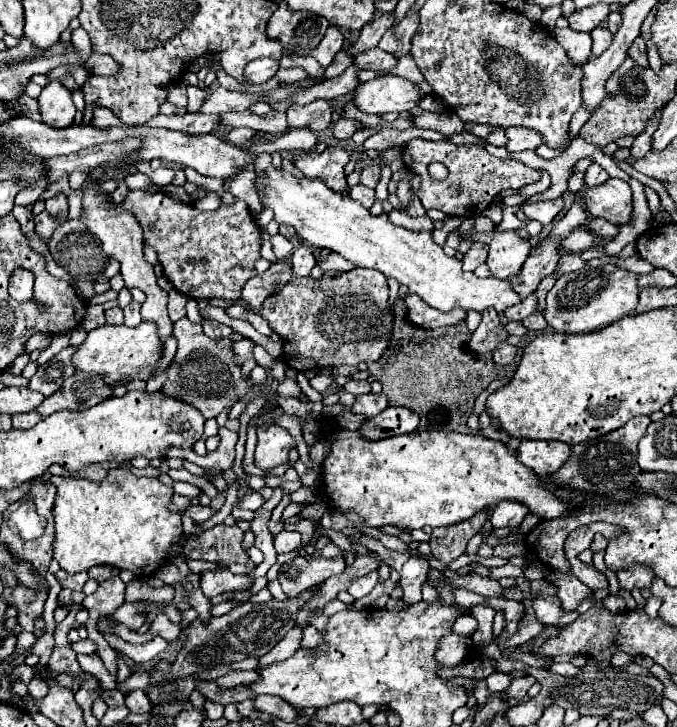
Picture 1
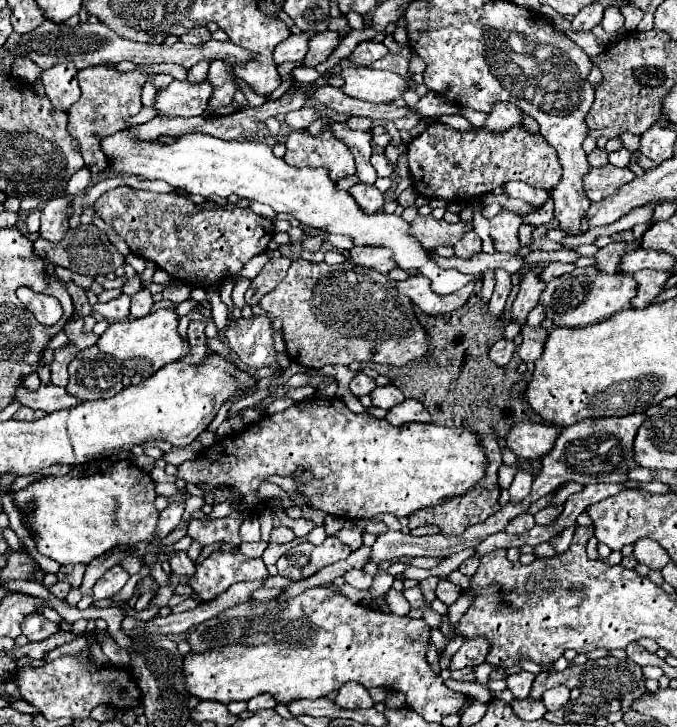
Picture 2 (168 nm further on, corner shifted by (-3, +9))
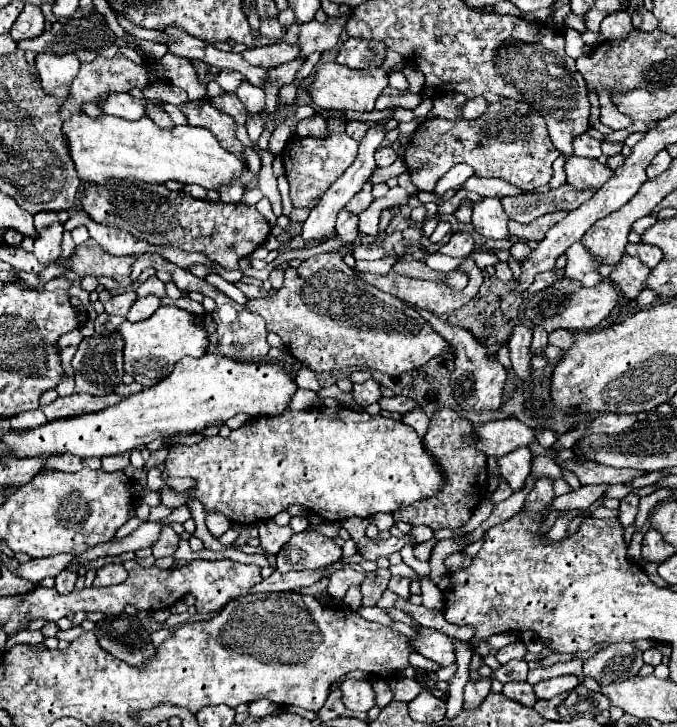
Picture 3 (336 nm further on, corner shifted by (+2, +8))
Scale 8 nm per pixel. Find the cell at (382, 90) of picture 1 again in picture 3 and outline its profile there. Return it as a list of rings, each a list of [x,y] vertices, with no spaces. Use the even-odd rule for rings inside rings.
[[[324,63],[320,65],[310,89],[312,101],[320,109],[354,109],[354,111],[372,111],[372,105],[376,97],[382,93],[382,89],[388,87],[388,73],[384,69],[362,69],[352,71],[348,67],[342,67],[338,63]]]

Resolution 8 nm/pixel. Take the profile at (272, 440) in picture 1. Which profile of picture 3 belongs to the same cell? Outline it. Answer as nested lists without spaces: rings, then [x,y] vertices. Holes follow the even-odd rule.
[[[342,405],[336,407],[316,407],[316,409],[308,409],[308,411],[284,411],[284,415],[274,415],[274,417],[254,417],[250,419],[246,425],[230,431],[228,437],[206,437],[204,441],[196,443],[196,445],[172,445],[168,459],[166,459],[166,473],[168,477],[192,477],[196,479],[196,487],[194,487],[194,497],[202,501],[202,505],[206,507],[206,511],[220,511],[224,513],[230,521],[234,523],[242,523],[242,525],[252,525],[258,521],[266,521],[272,519],[274,515],[278,515],[280,511],[284,511],[290,503],[296,505],[304,505],[310,511],[314,511],[316,515],[320,515],[322,519],[330,521],[330,523],[338,523],[342,519],[348,517],[372,517],[376,513],[394,513],[398,507],[408,507],[414,501],[432,497],[434,493],[438,493],[442,489],[442,485],[446,483],[444,471],[438,467],[436,459],[426,451],[422,437],[412,429],[406,427],[402,421],[394,421],[394,419],[386,419],[382,415],[368,415],[366,411],[354,411],[354,409],[346,409]]]

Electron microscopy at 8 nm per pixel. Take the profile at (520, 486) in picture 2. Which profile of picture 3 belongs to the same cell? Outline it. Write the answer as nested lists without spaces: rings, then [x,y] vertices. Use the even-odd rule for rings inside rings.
[[[520,447],[510,455],[498,457],[500,475],[510,483],[514,491],[520,491],[524,487],[524,481],[530,473],[530,461],[532,461],[532,453],[528,447]]]

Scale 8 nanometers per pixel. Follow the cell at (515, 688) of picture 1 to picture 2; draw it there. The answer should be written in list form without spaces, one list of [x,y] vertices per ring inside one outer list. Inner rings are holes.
[[[521,670],[521,672],[511,674],[511,676],[507,678],[507,688],[513,692],[515,698],[521,698],[521,700],[523,700],[523,698],[529,696],[531,686],[533,686],[533,680],[535,680],[535,674]]]

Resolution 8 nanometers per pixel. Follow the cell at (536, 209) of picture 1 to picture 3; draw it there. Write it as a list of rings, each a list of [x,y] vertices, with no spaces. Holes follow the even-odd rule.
[[[470,177],[464,187],[466,191],[474,191],[482,197],[506,197],[506,195],[522,195],[524,191],[502,181],[502,179],[480,179],[480,177]]]

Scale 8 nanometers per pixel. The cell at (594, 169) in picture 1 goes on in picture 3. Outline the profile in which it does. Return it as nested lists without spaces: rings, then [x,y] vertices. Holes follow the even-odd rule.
[[[582,133],[578,139],[574,139],[574,155],[598,159],[598,157],[602,155],[602,151],[600,151],[600,141],[592,139],[588,133]]]

